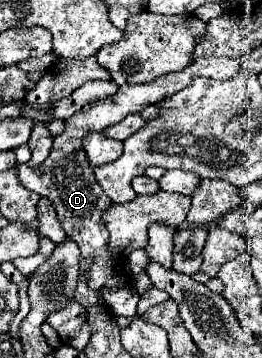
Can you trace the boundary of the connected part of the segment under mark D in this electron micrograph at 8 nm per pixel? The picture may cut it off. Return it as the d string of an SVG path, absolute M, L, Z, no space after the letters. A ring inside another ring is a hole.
M201 57L195 59L189 67L185 67L183 71L175 71L175 73L167 73L157 77L157 81L153 83L145 83L145 85L121 85L117 89L117 93L113 97L105 97L101 101L95 101L95 105L87 111L75 113L73 117L69 117L65 121L65 129L63 133L53 137L53 149L49 153L49 157L39 165L39 167L29 167L29 165L17 165L17 175L21 179L21 183L49 199L59 215L59 223L63 227L63 231L67 233L69 239L73 239L79 249L81 249L81 259L91 257L91 269L87 275L87 285L89 289L103 289L103 287L123 287L125 283L131 281L131 275L125 267L117 267L115 271L115 263L113 257L107 251L107 241L109 241L109 233L105 229L105 223L101 219L101 213L111 205L107 193L101 189L101 185L97 183L95 175L93 175L93 167L89 165L89 159L85 157L85 151L81 147L81 139L91 133L91 129L107 129L107 127L119 123L121 119L125 119L131 113L139 113L141 109L145 109L147 105L157 105L163 99L171 97L173 93L185 89L187 85L191 85L191 81L199 75L203 77L213 77L213 79L231 79L237 69L239 69L239 61L235 57Z

